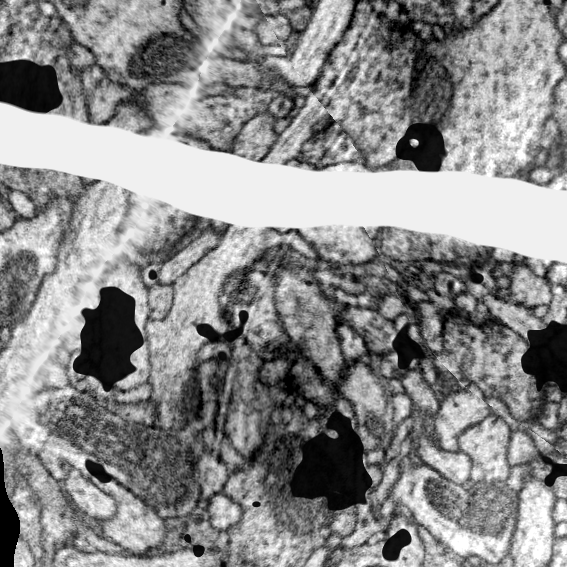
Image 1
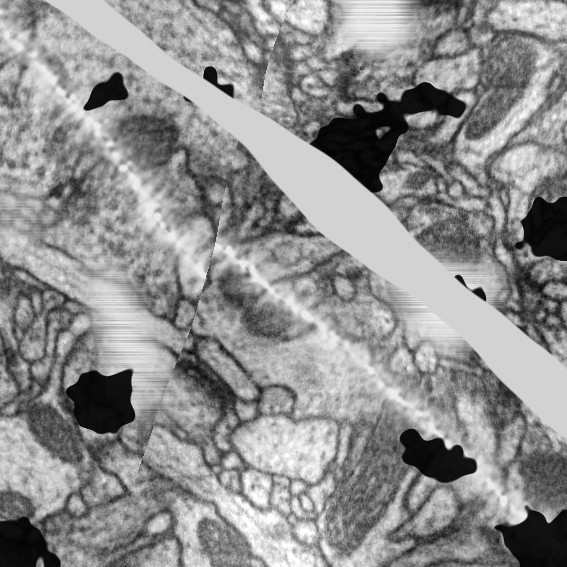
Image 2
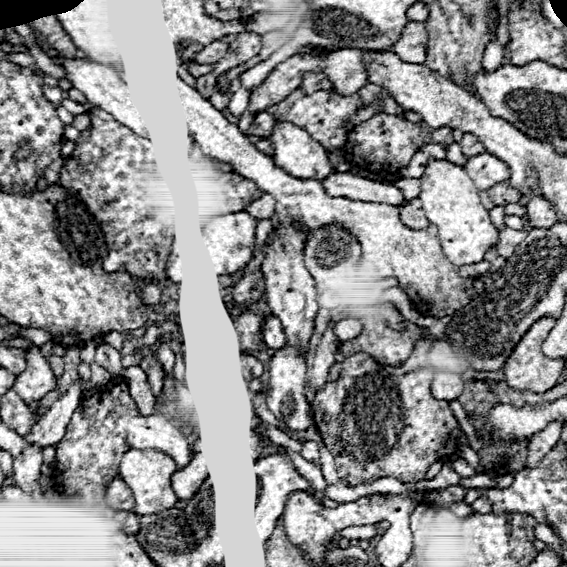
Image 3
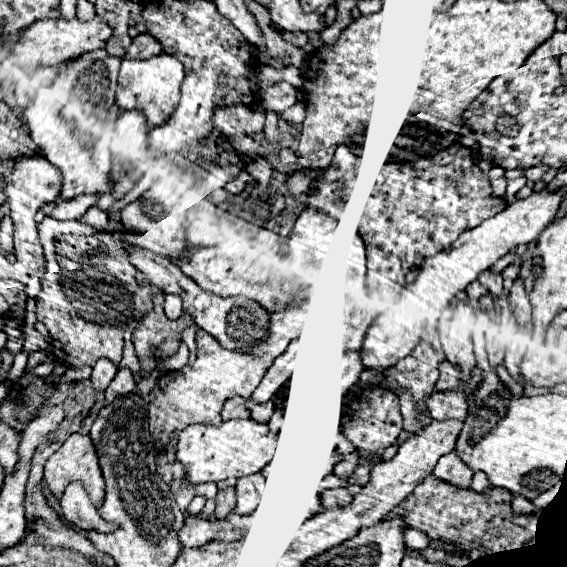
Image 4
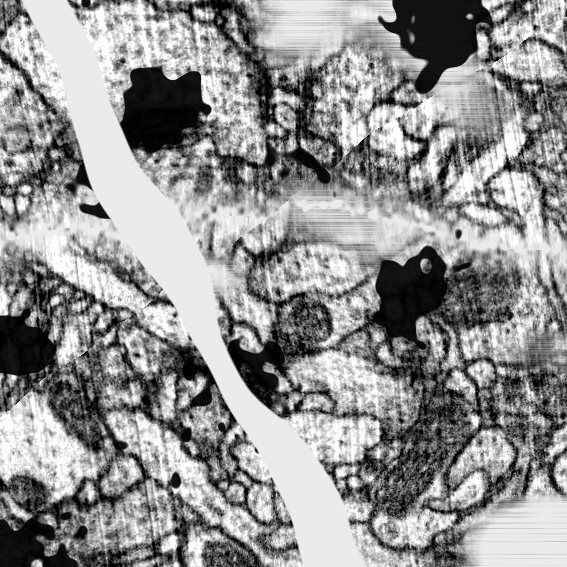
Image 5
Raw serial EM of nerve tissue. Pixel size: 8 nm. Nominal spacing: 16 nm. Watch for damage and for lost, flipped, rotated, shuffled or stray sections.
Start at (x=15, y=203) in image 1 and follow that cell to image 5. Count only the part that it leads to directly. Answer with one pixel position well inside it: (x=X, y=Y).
(x=173, y=543)

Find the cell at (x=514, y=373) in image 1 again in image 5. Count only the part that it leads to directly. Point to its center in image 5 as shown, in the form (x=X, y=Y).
(x=338, y=101)

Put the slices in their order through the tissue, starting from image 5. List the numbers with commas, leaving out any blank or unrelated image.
5, 4, 3, 2, 1

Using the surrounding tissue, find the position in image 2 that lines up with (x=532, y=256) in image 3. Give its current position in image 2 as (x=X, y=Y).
(x=339, y=512)

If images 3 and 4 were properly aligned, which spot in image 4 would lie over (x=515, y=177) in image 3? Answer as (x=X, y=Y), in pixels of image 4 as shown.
(x=236, y=517)

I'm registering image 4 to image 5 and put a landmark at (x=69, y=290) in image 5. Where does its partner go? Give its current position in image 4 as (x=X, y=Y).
(x=472, y=289)

